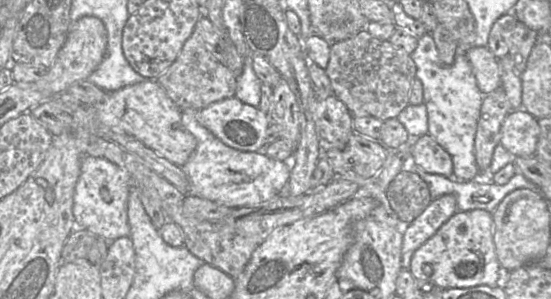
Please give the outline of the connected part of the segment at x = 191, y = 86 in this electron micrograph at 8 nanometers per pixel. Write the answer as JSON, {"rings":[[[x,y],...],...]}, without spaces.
{"rings":[[[197,21],[193,33],[185,41],[178,57],[156,81],[163,87],[171,100],[180,108],[200,110],[210,104],[230,98],[236,92],[236,75],[217,61],[206,49],[202,37],[197,31]]]}

